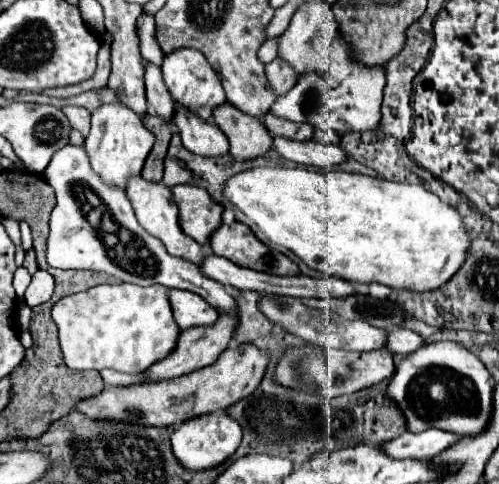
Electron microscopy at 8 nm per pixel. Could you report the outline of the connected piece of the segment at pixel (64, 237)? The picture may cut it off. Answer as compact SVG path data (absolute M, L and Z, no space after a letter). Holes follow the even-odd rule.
M66 145L54 153L50 165L44 171L46 181L54 187L58 203L50 217L50 237L47 241L46 258L56 269L92 269L114 275L134 285L166 285L170 289L186 289L204 297L216 311L238 315L234 297L222 283L216 283L204 275L188 259L170 255L158 237L152 237L136 219L134 209L116 185L108 185L92 169L84 147ZM100 209L98 223L90 223L88 215Z

